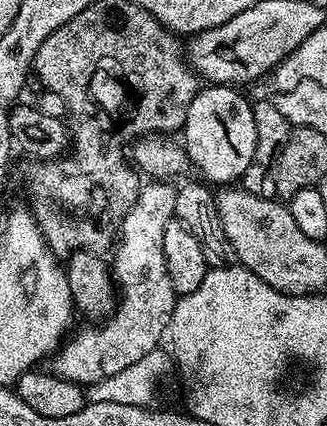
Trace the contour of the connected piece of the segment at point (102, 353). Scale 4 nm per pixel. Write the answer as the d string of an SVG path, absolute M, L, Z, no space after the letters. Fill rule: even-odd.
M156 180L154 183L147 183L142 186L137 199L129 207L124 215L123 221L117 230L117 240L113 246L115 263L113 262L114 284L117 286L117 304L109 320L95 329L91 337L95 342L91 345L91 353L63 353L59 351L54 354L53 372L57 377L64 377L66 381L73 381L76 385L84 387L97 383L107 376L115 375L125 367L132 366L137 359L143 355L160 348L163 337L168 336L171 328L171 316L173 307L177 300L177 294L173 291L173 283L169 283L169 271L165 271L165 247L161 245L165 236L165 223L169 223L175 216L175 204L177 195L176 186L166 180Z

